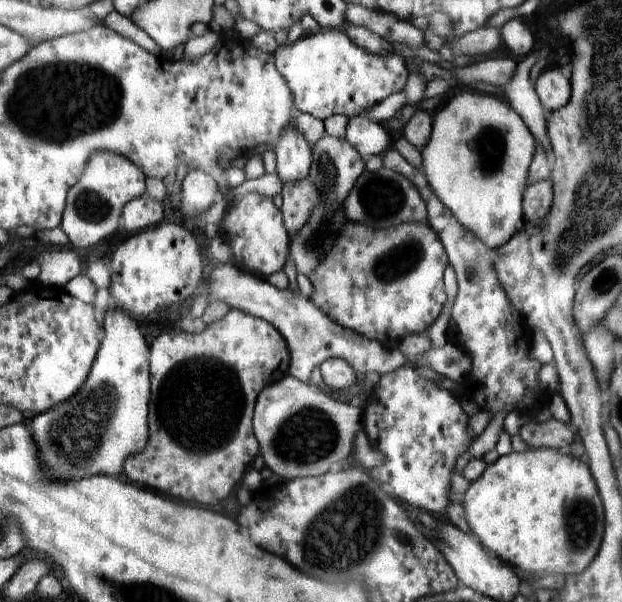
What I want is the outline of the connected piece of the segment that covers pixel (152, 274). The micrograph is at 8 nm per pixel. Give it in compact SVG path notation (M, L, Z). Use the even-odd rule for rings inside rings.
M174 222L158 223L138 231L116 250L110 260L112 300L110 306L122 307L134 319L140 319L166 306L178 306L189 296L197 295L202 282L202 260L194 235Z

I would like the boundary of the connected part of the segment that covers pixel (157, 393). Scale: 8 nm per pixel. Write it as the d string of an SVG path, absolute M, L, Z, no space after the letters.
M230 309L228 313L218 321L209 324L201 333L187 333L177 328L159 334L149 347L149 373L151 393L149 396L149 443L141 453L133 455L124 464L124 478L130 478L134 484L154 488L158 492L164 492L168 496L180 496L184 502L196 502L202 506L214 506L220 500L224 500L234 490L234 486L240 484L243 474L252 466L252 462L259 454L259 444L253 433L252 419L255 400L258 393L270 383L279 381L283 376L289 374L290 353L283 336L269 322L260 317L246 314L243 310Z

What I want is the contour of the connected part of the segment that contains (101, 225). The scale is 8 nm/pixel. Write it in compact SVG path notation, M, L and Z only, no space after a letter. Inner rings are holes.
M99 150L94 151L82 180L74 188L70 187L70 208L66 209L66 220L61 220L62 230L68 238L68 244L76 248L88 248L98 244L102 238L110 236L120 226L121 215L126 203L146 194L147 177L137 164L120 153Z

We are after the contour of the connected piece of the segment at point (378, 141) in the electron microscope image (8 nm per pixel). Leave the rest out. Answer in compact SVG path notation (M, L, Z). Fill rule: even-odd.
M360 114L349 118L343 138L367 161L371 156L382 156L392 148L391 139L386 131L387 127L383 123L371 121Z

